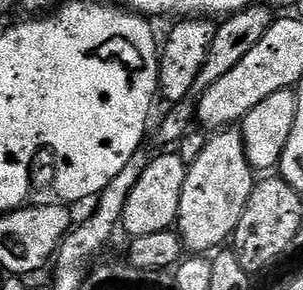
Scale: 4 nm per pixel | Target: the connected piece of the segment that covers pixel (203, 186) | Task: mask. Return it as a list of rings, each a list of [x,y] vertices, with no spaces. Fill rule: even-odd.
[[[218,130],[207,139],[200,158],[186,169],[186,181],[178,211],[176,231],[185,247],[194,254],[210,254],[233,237],[244,217],[245,207],[256,185],[255,169],[250,167],[241,131]]]

